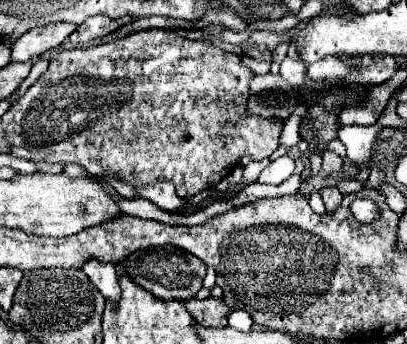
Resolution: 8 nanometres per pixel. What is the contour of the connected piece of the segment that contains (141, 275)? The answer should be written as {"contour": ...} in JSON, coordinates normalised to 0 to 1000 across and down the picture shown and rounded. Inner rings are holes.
{"contour":[[[376,715],[342,727],[312,744],[292,773],[322,802],[332,826],[351,831],[376,860],[396,872],[445,872],[445,878],[474,866],[499,837],[499,808],[509,791],[509,773],[494,756],[484,756],[484,744],[435,715]]]}

